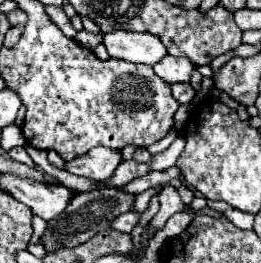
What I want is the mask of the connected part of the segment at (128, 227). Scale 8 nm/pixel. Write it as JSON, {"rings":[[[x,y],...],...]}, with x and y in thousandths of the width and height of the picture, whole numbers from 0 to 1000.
{"rings":[[[529,802],[467,810],[460,825],[444,825],[444,840],[429,848],[429,863],[452,871],[452,878],[467,878],[467,886],[498,886],[513,863],[529,863],[536,825],[544,825],[544,810],[529,810]]]}

